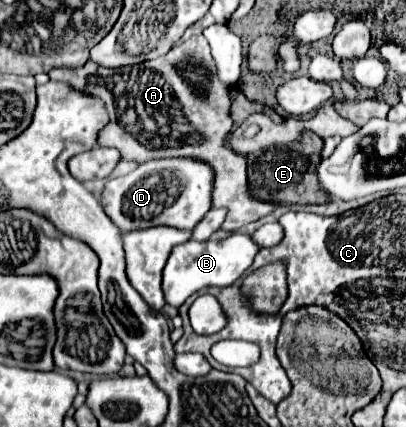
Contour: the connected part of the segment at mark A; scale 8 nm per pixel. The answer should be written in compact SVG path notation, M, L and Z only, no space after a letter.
M202 34L176 44L168 54L150 62L122 66L122 68L102 68L102 66L96 66L94 62L86 62L82 68L54 68L50 70L50 80L66 82L68 86L74 86L74 90L82 94L102 98L108 110L110 122L98 132L98 146L120 150L122 160L132 160L136 164L142 164L156 158L198 158L200 162L206 162L214 170L212 208L228 210L222 230L238 232L242 226L264 218L276 208L274 204L254 200L248 194L246 158L226 146L226 140L232 128L232 118L228 116L228 110L230 110L228 86L218 80L216 64L210 56L210 46Z

